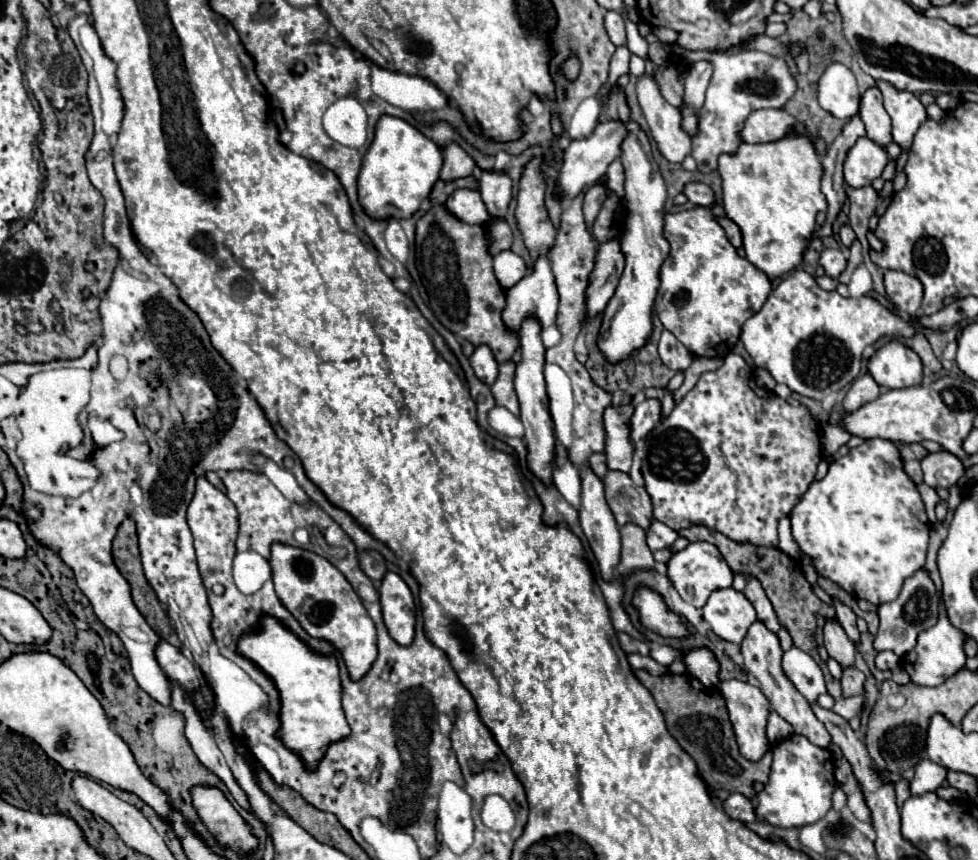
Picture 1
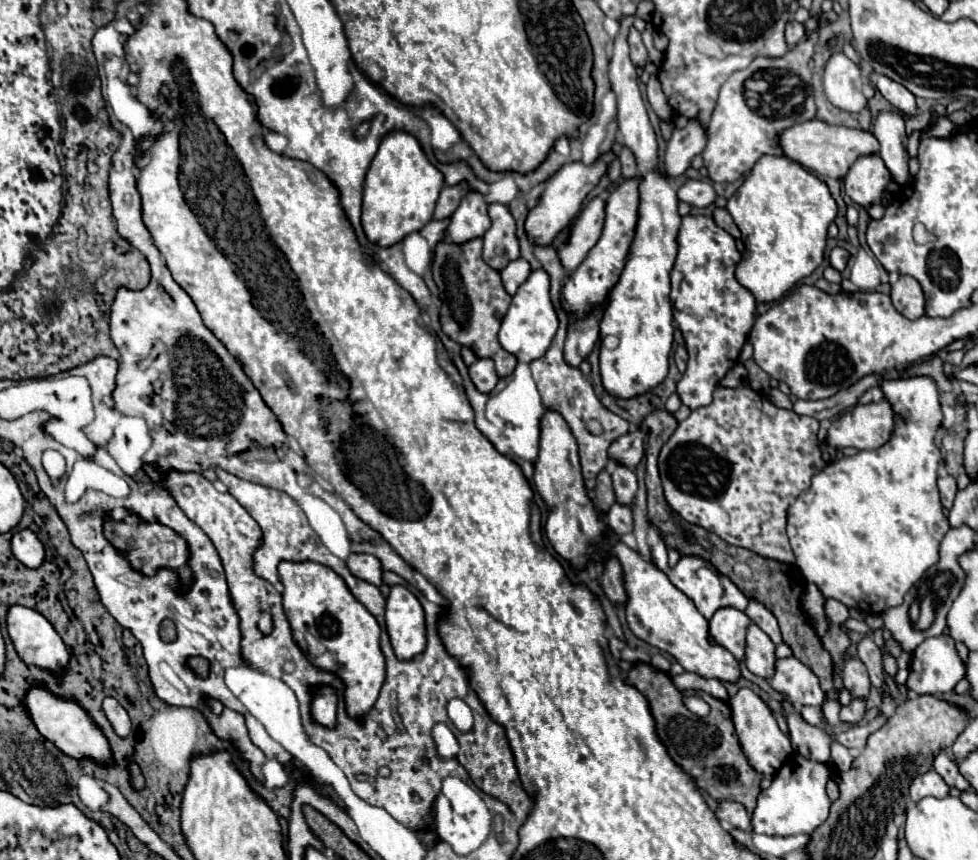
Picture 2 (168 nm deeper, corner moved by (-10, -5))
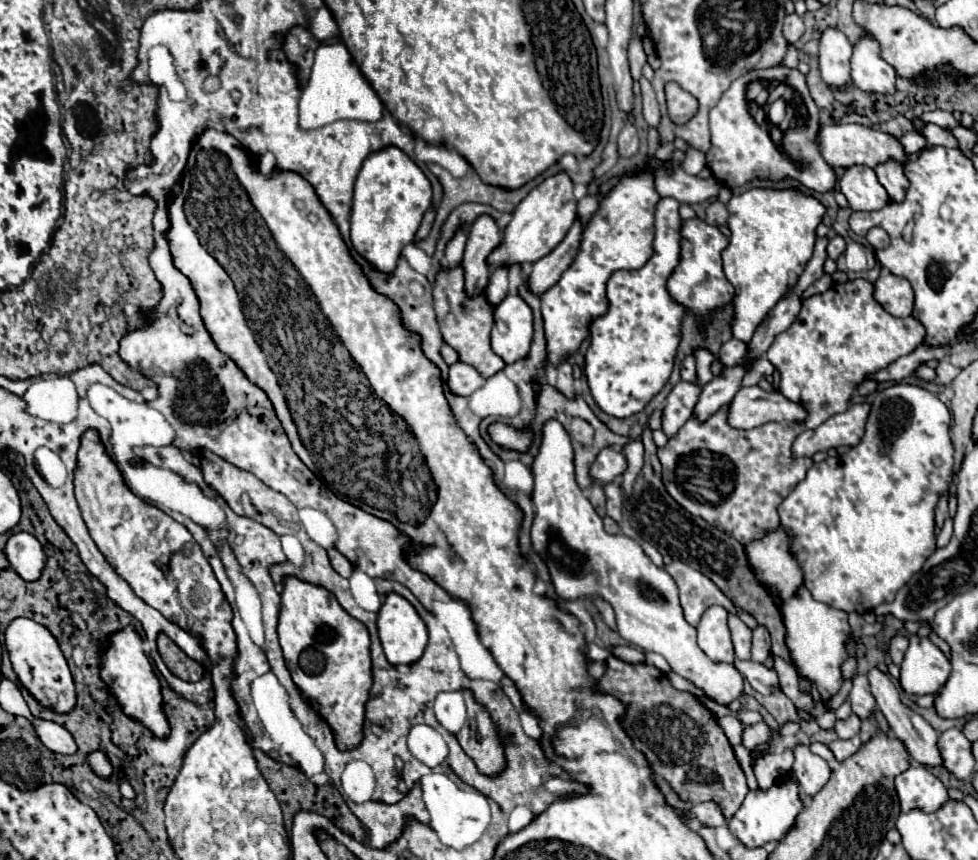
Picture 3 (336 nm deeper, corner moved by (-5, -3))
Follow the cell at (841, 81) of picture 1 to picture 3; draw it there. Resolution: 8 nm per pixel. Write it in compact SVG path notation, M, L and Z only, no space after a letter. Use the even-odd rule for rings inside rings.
M826 29L820 37L820 73L830 89L842 91L852 83L850 77L852 45L838 29Z

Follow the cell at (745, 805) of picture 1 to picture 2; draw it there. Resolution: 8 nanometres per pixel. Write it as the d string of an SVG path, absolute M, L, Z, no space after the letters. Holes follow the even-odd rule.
M721 801L715 809L715 815L719 821L727 821L733 827L739 827L743 831L747 831L751 827L751 817L745 811L745 807L741 803L735 801Z

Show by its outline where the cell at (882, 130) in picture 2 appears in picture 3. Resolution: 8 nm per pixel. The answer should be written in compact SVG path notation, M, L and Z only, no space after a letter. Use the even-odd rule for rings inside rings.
M888 159L888 161L880 163L874 171L878 175L878 181L888 191L890 199L892 201L902 201L904 195L906 195L906 187L908 187L908 179L904 175L904 163Z

